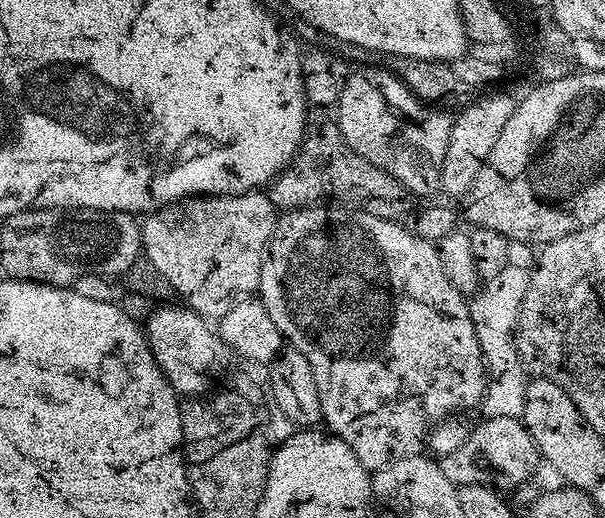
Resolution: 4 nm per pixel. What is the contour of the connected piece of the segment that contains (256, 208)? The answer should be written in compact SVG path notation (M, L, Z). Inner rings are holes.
M265 190L243 191L241 195L196 195L170 203L159 211L149 212L141 220L144 258L168 281L171 292L179 295L181 302L203 317L220 317L228 313L242 299L257 292L262 262L274 236L276 209L270 204Z

